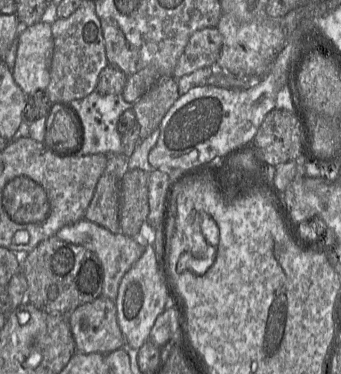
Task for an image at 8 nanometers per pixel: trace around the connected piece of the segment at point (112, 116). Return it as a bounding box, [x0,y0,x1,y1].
[69,90,132,155]

